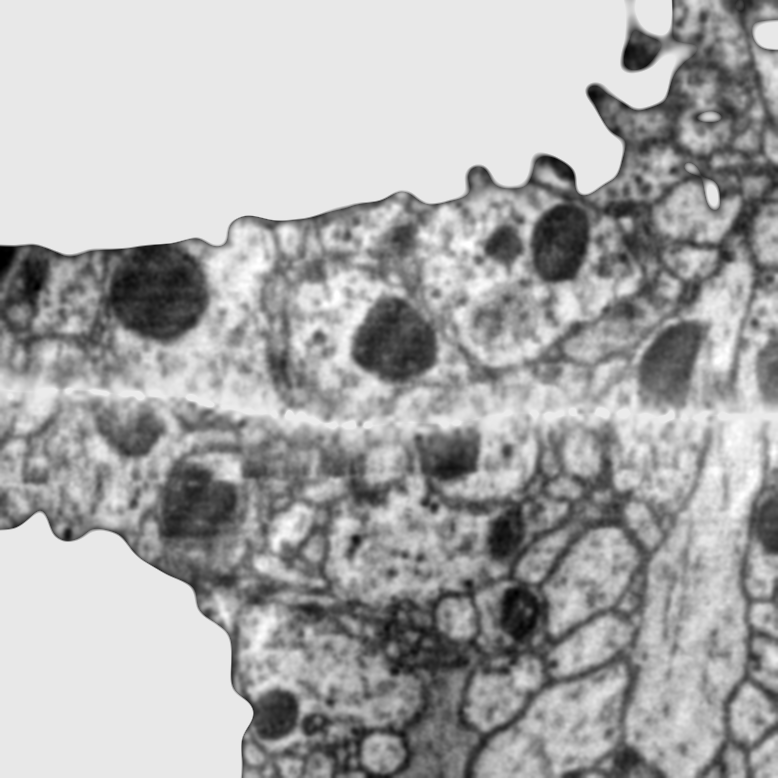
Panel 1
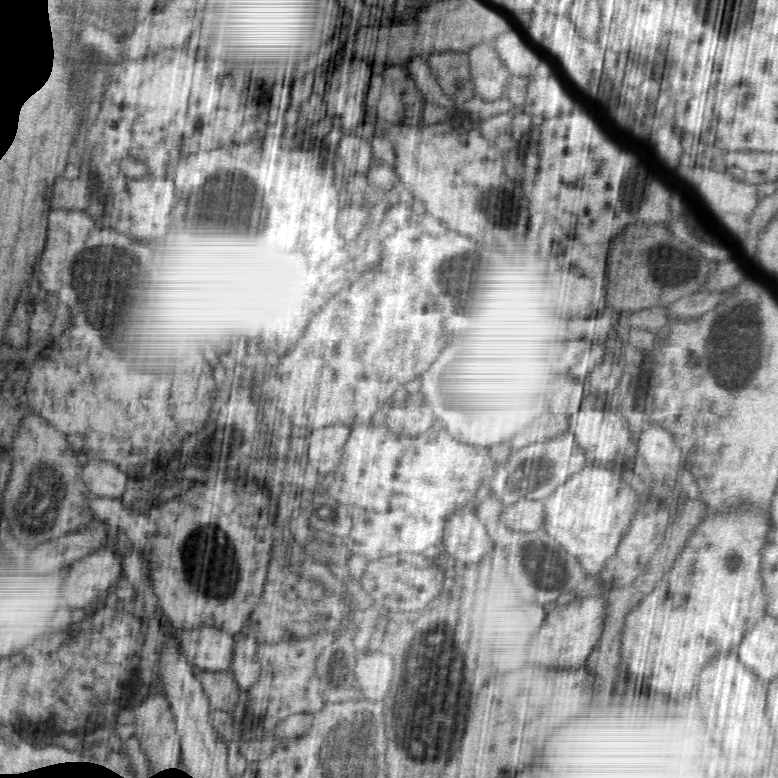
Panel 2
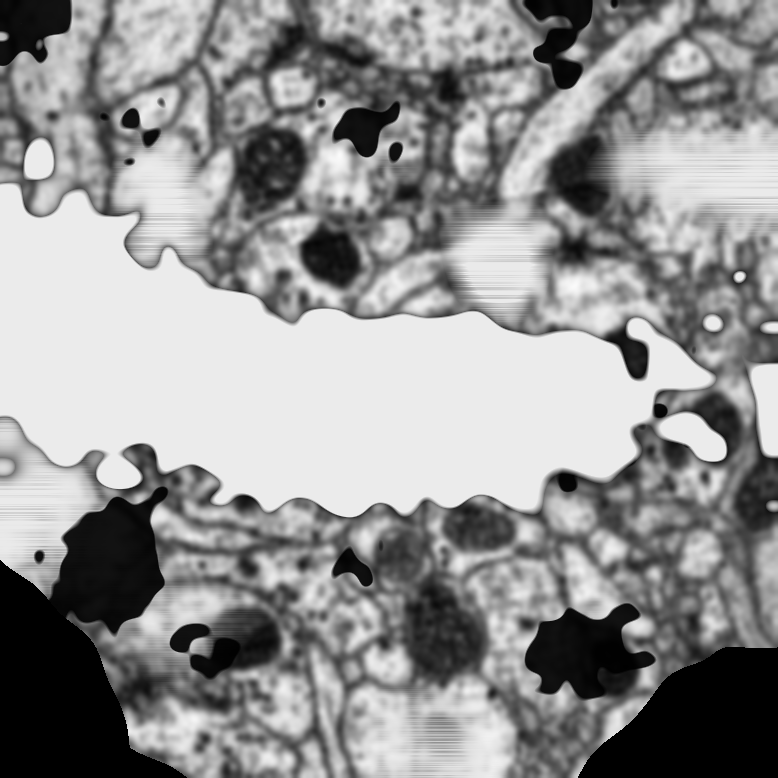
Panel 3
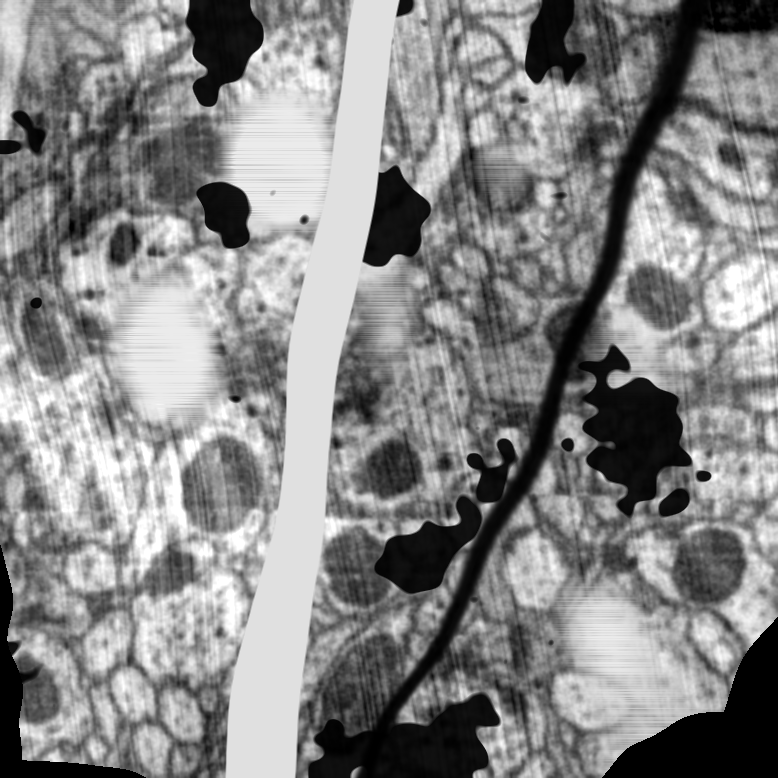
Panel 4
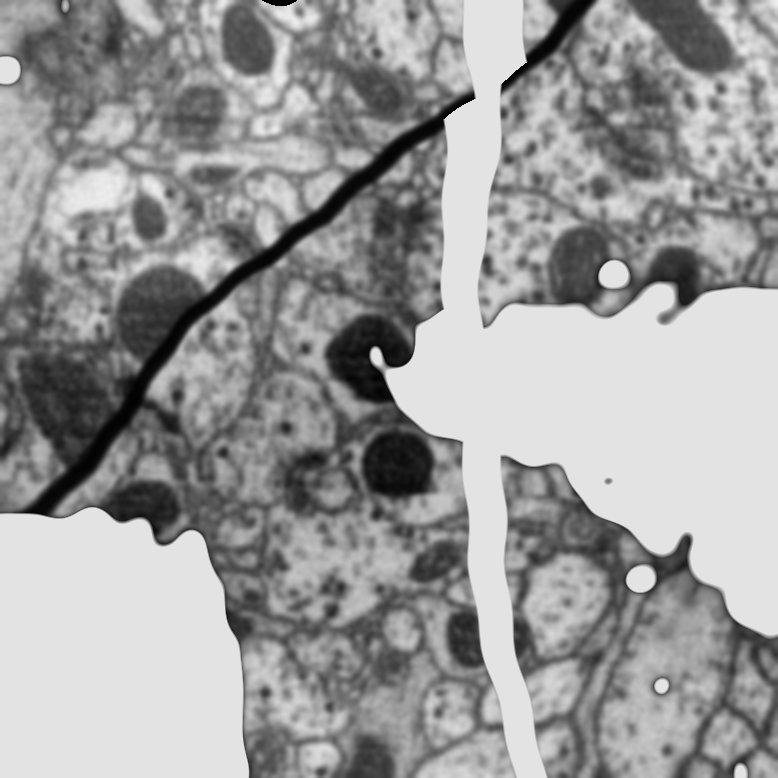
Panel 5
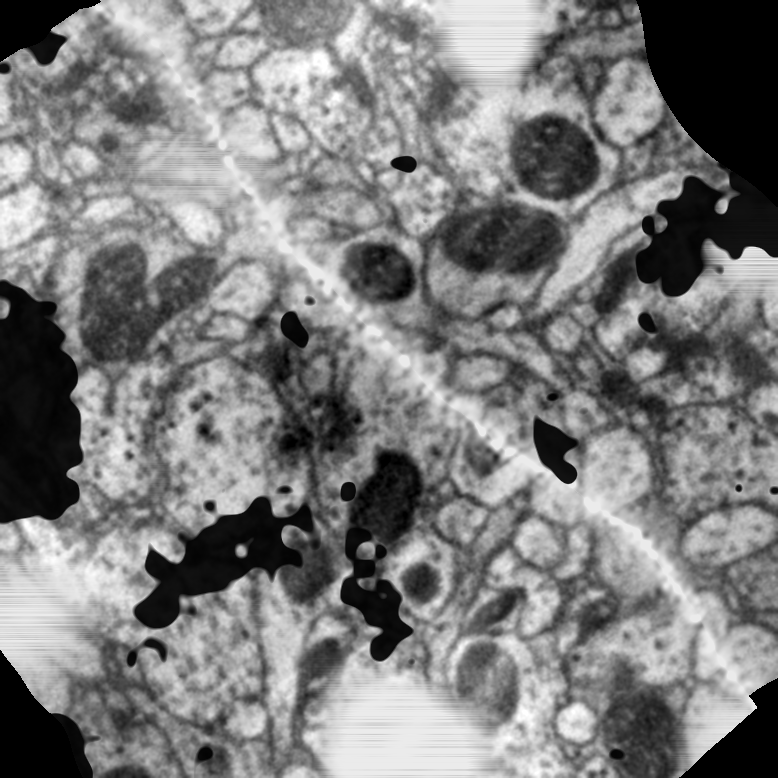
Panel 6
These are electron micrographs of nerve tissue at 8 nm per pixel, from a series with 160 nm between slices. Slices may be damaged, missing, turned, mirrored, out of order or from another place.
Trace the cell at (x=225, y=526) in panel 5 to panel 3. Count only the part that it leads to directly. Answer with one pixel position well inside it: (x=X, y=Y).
(x=475, y=97)

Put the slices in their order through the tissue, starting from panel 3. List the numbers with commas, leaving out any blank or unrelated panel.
3, 1, 5, 2, 6, 4

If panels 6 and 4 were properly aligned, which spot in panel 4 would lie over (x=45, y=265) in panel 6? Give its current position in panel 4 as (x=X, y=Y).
(x=160, y=81)

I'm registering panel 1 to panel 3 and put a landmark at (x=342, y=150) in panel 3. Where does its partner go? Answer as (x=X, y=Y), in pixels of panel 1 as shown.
(x=426, y=551)

